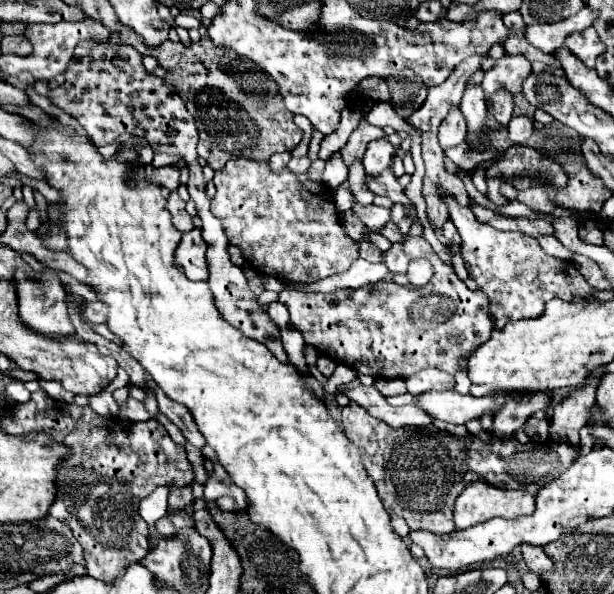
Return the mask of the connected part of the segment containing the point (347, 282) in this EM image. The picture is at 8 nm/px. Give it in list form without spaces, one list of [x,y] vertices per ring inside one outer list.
[[[356,260],[344,274],[334,274],[320,282],[286,282],[286,290],[316,294],[316,292],[336,292],[340,288],[356,288],[364,284],[374,284],[382,280],[390,270],[384,264],[372,264],[366,260]]]

